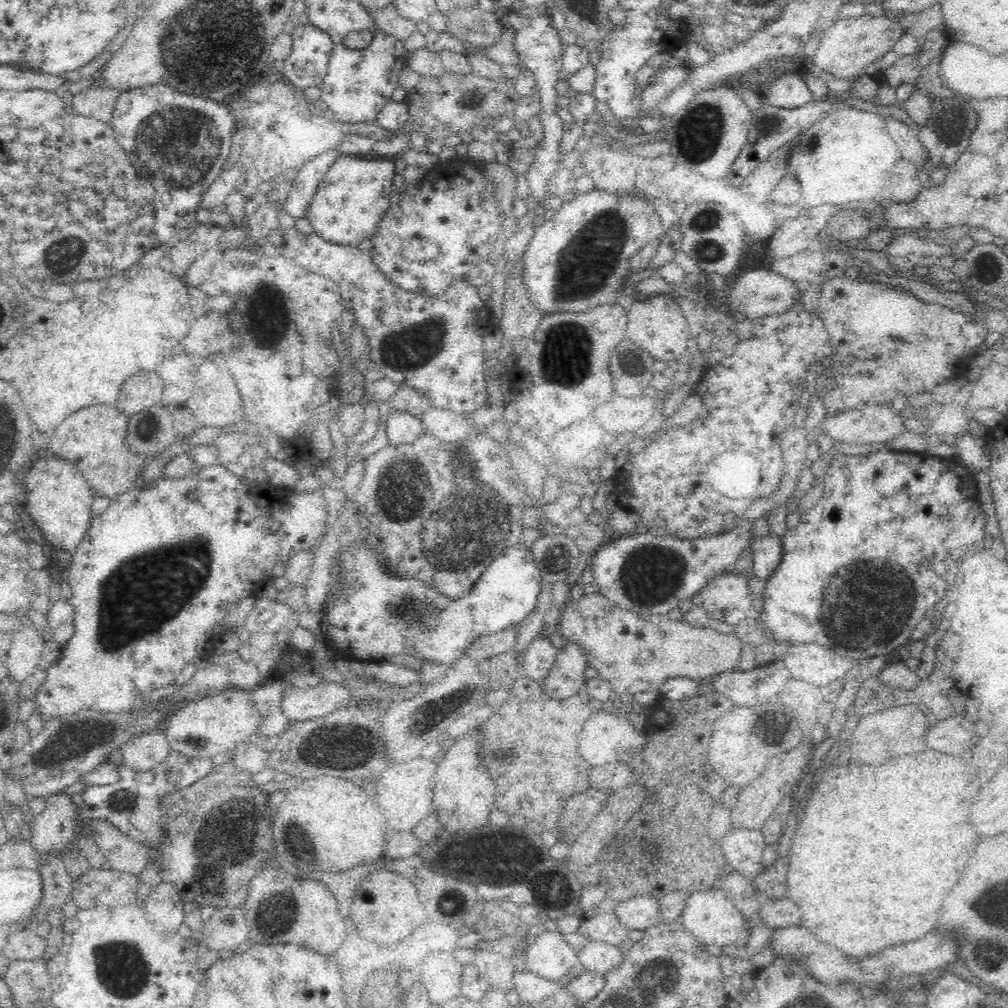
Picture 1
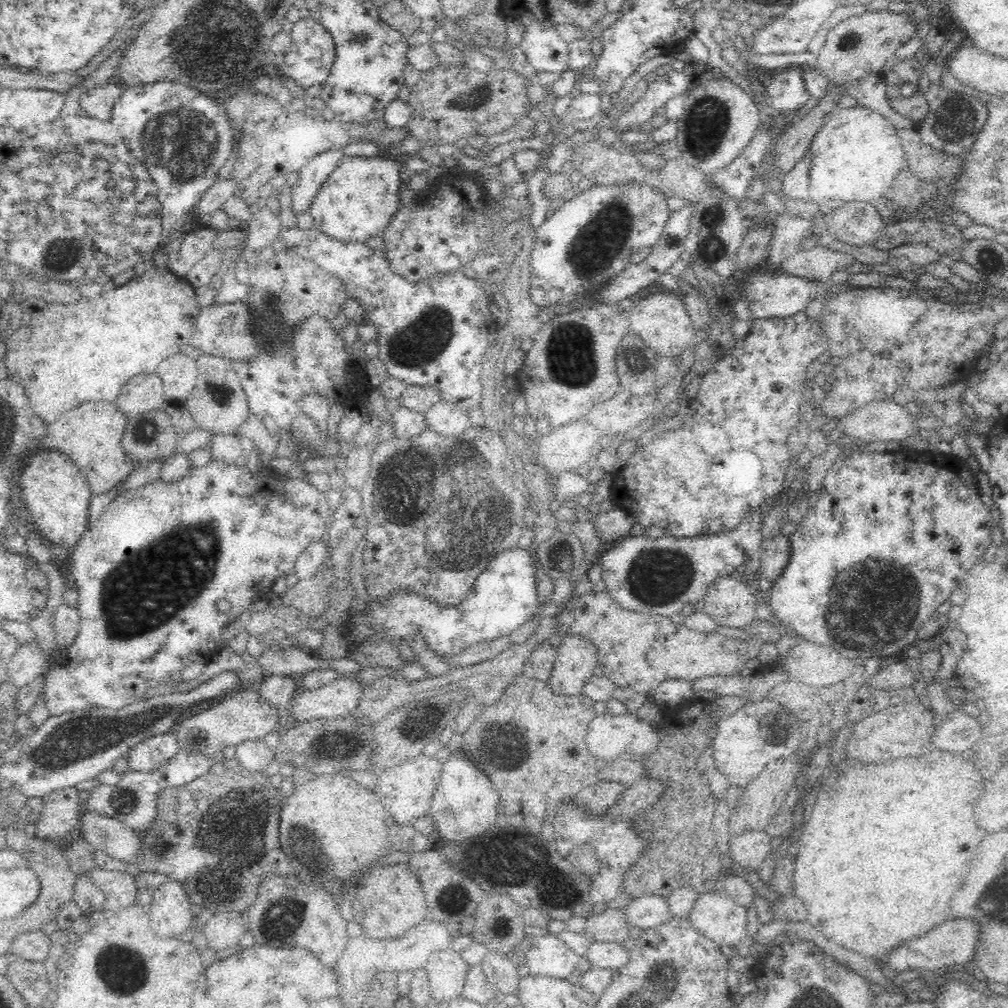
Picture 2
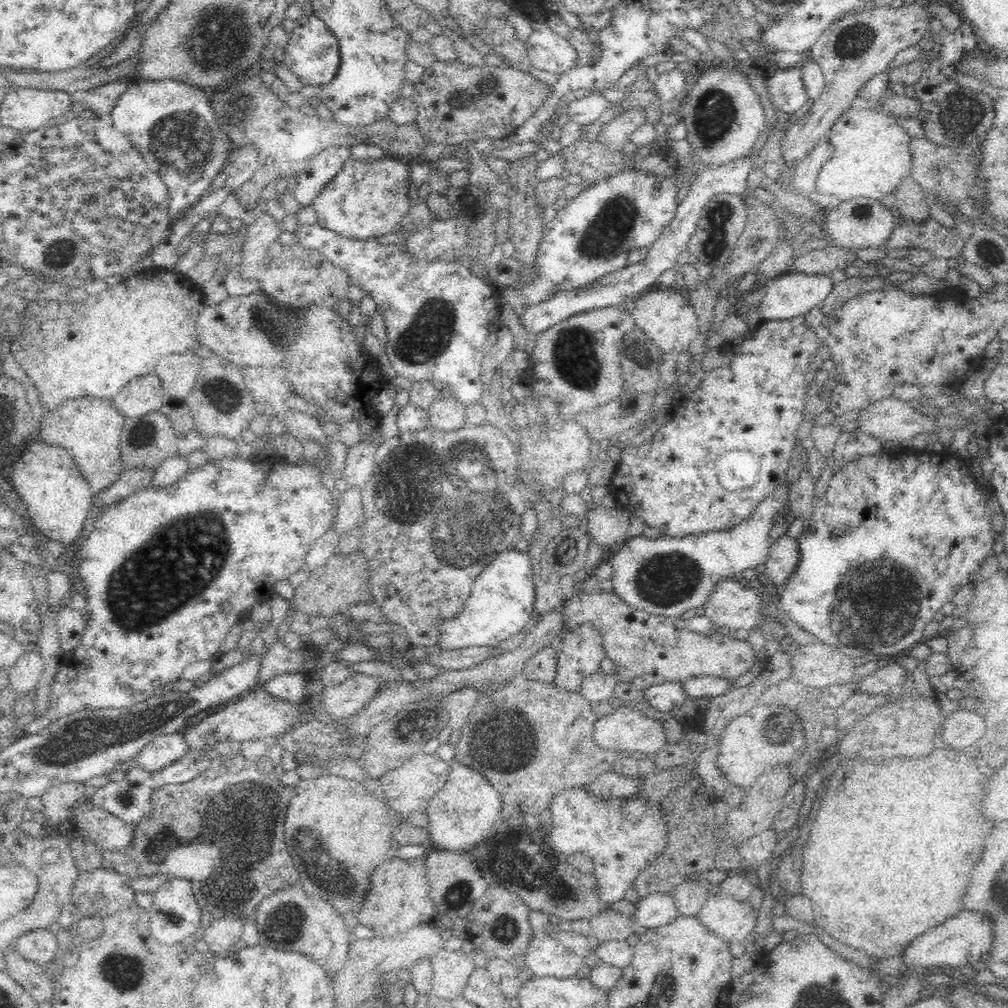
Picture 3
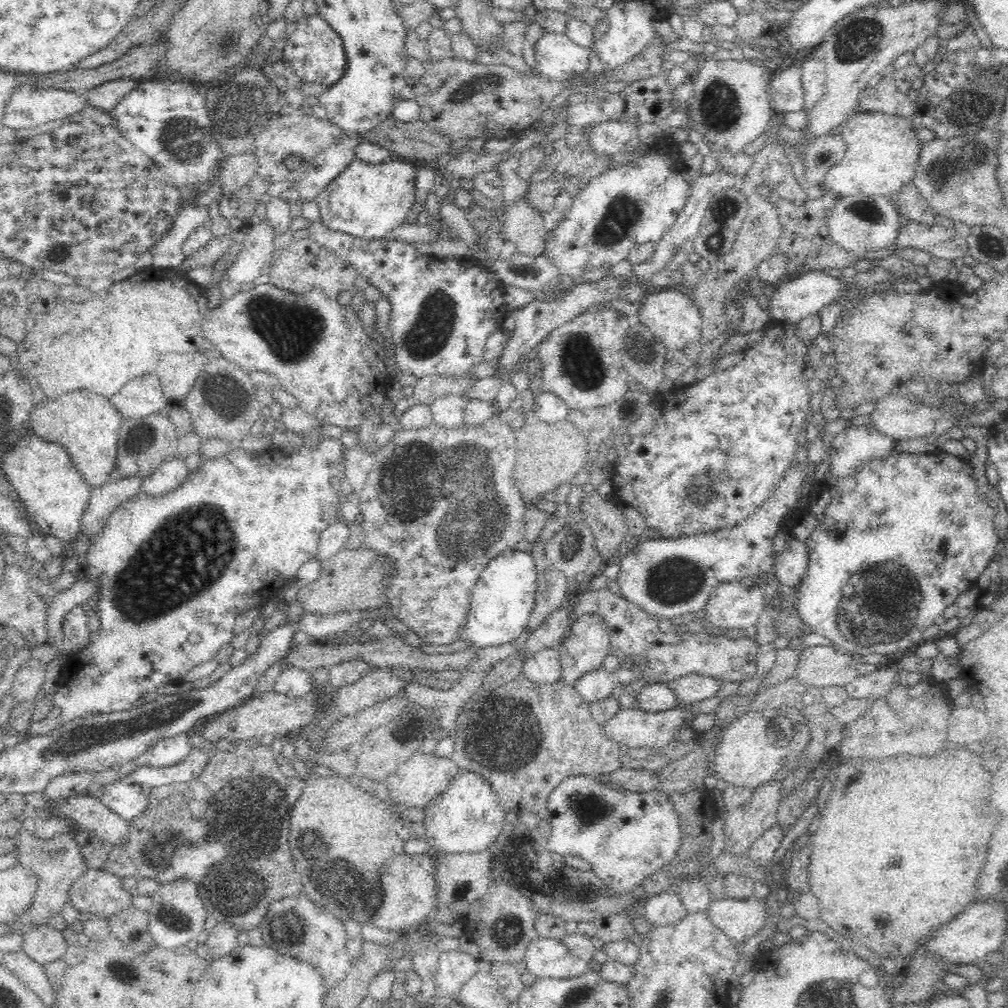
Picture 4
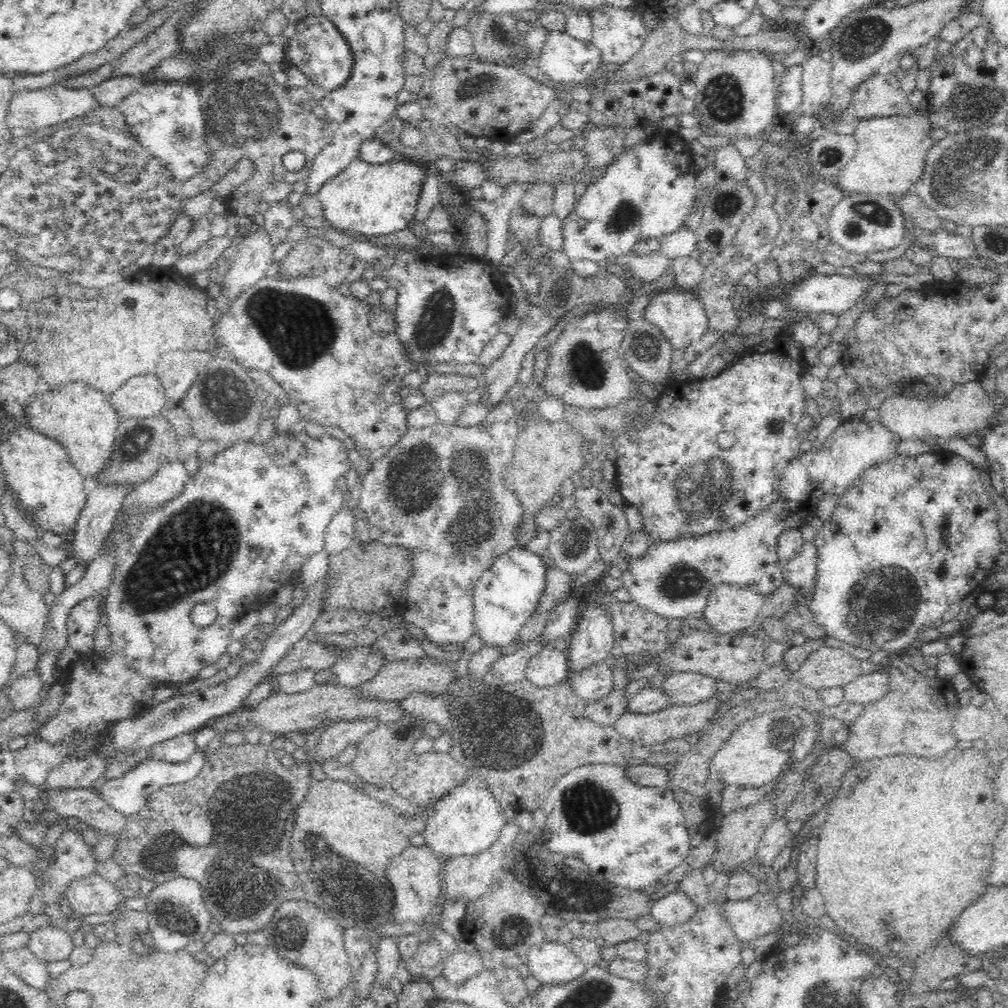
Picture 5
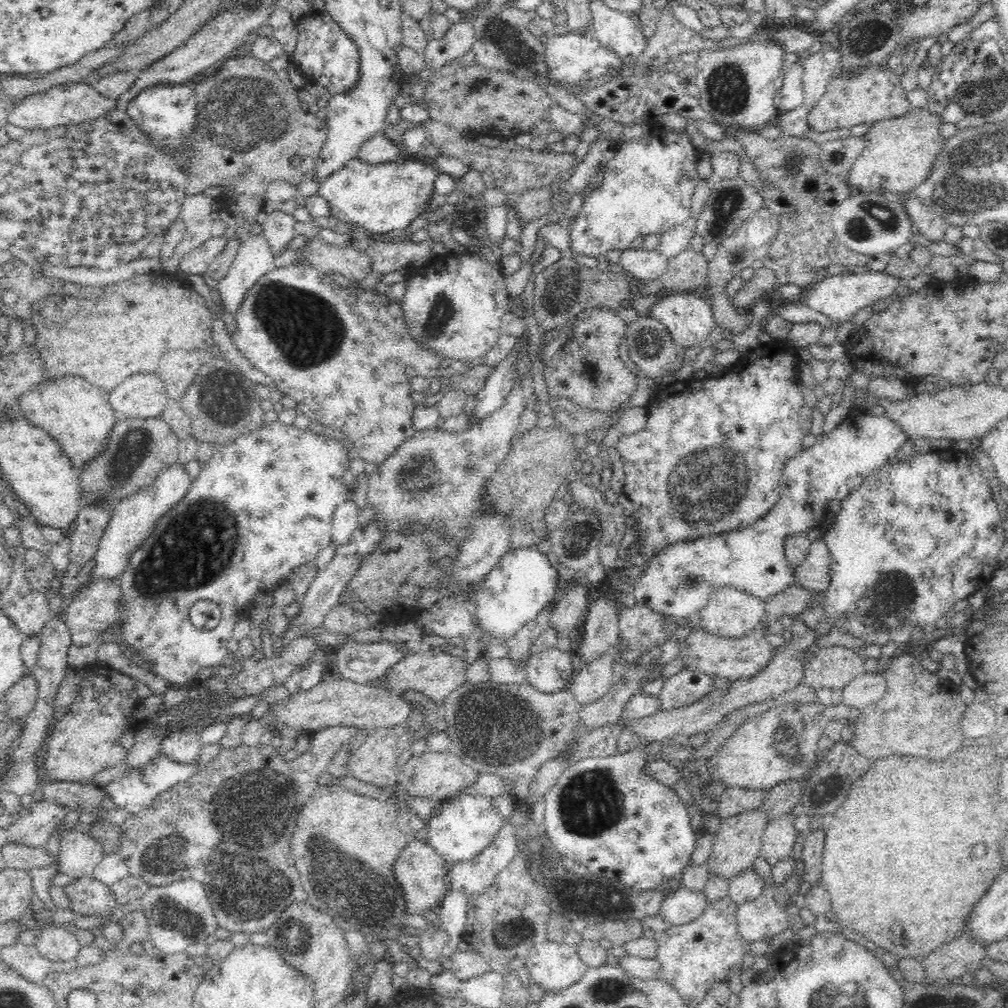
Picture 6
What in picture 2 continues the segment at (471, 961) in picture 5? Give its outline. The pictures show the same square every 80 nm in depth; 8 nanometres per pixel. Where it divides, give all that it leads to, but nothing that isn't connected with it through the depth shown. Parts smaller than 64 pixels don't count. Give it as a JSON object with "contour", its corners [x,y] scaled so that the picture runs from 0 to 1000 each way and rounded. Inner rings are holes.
{"contour":[[[442,941],[438,944],[431,944],[423,954],[423,967],[427,975],[428,987],[433,992],[448,992],[457,988],[460,981],[462,964],[466,962],[462,958],[457,945]]]}

